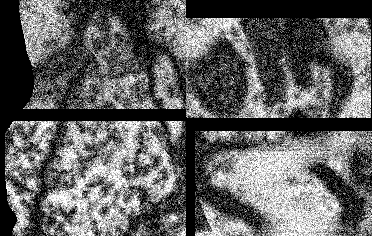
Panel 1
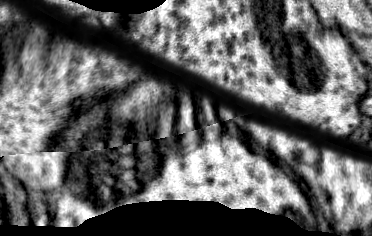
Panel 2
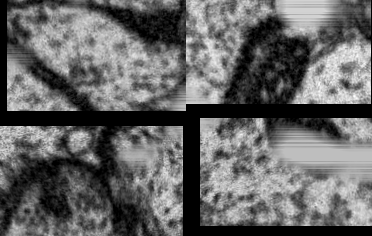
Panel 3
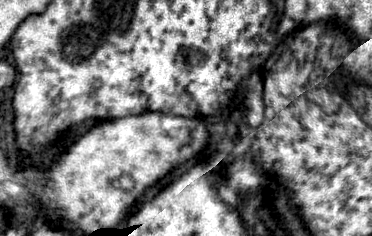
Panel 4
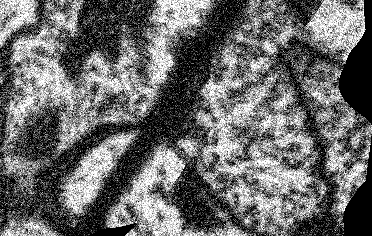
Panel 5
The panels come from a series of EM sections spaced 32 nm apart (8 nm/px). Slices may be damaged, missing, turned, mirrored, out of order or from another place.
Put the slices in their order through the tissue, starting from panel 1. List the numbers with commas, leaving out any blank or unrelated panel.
1, 5, 4, 3, 2

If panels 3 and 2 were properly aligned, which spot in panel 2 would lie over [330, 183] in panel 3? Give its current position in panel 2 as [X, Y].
[312, 100]

